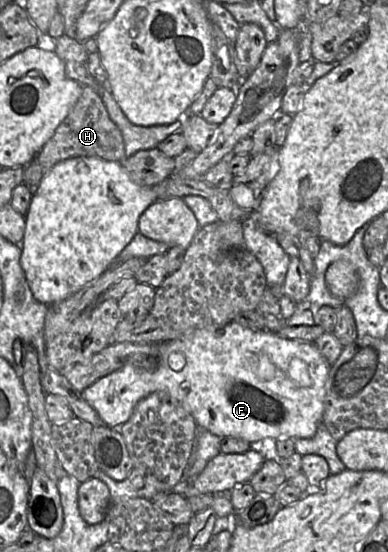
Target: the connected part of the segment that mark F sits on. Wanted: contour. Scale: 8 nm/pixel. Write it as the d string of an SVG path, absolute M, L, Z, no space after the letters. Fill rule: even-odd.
M232 321L217 330L198 329L178 339L158 343L158 346L158 364L155 368L125 364L81 392L106 426L120 429L131 417L137 403L155 391L166 392L177 400L193 416L198 429L207 430L219 437L242 438L249 443L264 438L312 438L322 423L325 383L331 365L314 343L281 338L268 330L253 331ZM258 354L268 355L275 364L274 378L263 380L258 377L254 368Z

